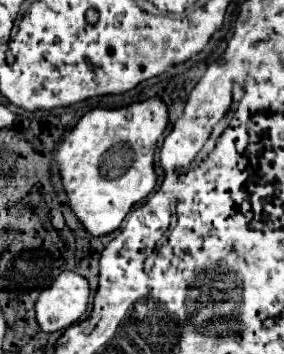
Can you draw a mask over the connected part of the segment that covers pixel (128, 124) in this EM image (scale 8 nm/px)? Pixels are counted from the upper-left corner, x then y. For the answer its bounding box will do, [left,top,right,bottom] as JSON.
[55,98,169,236]

